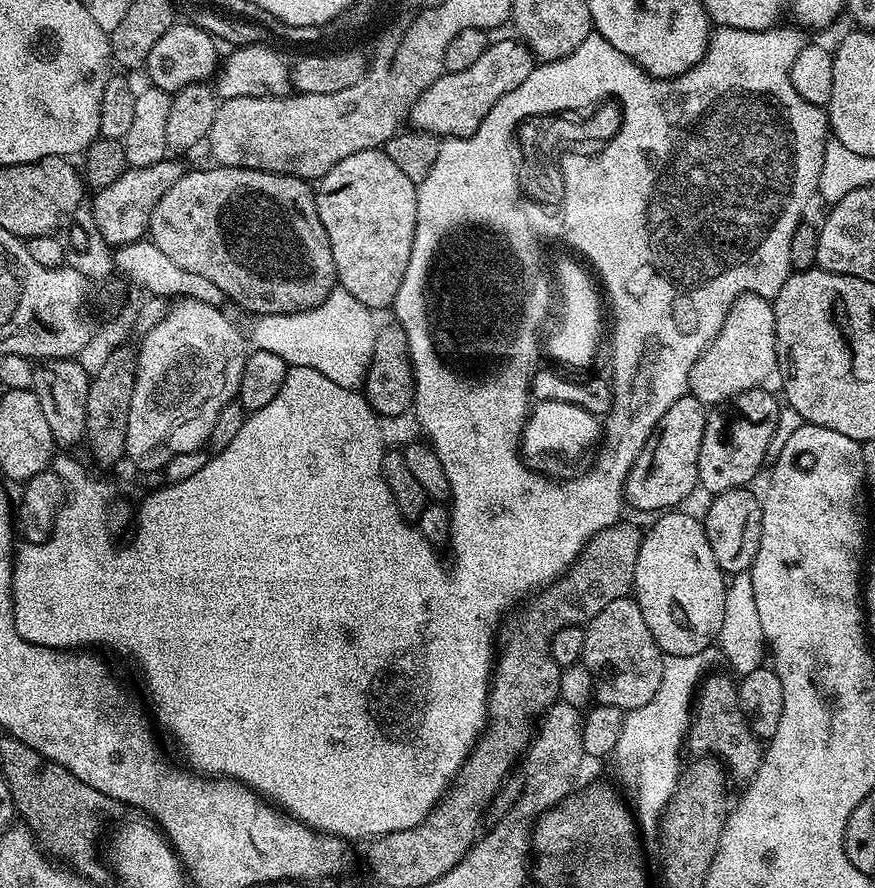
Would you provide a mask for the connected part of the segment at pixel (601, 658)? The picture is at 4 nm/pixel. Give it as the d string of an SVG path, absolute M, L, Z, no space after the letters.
M631 595L618 598L606 606L584 628L581 661L598 674L598 696L606 706L621 710L646 706L658 694L664 677L665 657L654 642L642 610Z

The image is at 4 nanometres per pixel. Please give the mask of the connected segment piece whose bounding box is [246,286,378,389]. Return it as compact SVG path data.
M337 286L321 304L315 304L313 308L290 314L256 316L246 336L253 349L270 350L270 354L278 354L278 358L293 368L313 368L318 370L318 374L326 374L330 382L338 382L338 386L359 389L370 366L378 331L378 324L372 321L372 316L365 304L358 302L358 298L354 298L345 288Z

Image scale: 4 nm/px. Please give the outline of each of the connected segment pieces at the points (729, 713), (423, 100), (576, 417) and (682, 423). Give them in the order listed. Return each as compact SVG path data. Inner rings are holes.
M705 675L694 697L692 718L686 733L686 748L687 751L696 752L692 754L703 754L719 760L733 781L747 782L752 779L758 766L765 763L766 748L761 737L752 733L751 726L742 714L737 681L731 675L712 675Z
M519 39L500 40L489 43L488 49L470 66L470 70L445 72L430 85L408 111L411 127L418 132L429 132L441 138L469 136L478 130L482 118L490 114L494 102L510 90L522 86L531 75L534 57L528 45Z
M542 404L532 414L532 420L526 426L522 426L516 432L515 453L518 457L516 464L528 472L528 476L536 476L536 480L544 480L544 484L556 484L556 488L564 488L564 484L576 484L576 480L582 479L598 462L598 450L602 448L605 441L606 421L596 420L590 412L576 408L576 406L564 406L564 404ZM550 440L564 440L564 448L556 448L550 444Z
M691 394L678 398L660 421L654 426L642 454L634 462L624 483L624 499L627 507L637 508L640 512L659 514L675 509L692 491L697 491L698 452L702 446L702 434L708 425L709 413L706 405Z

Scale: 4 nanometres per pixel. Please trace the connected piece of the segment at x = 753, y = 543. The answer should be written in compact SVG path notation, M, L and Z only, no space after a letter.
M745 486L715 493L709 499L712 501L708 504L708 513L702 516L710 550L714 550L714 562L718 562L720 571L725 574L749 571L758 554L762 538L762 500L752 490Z

